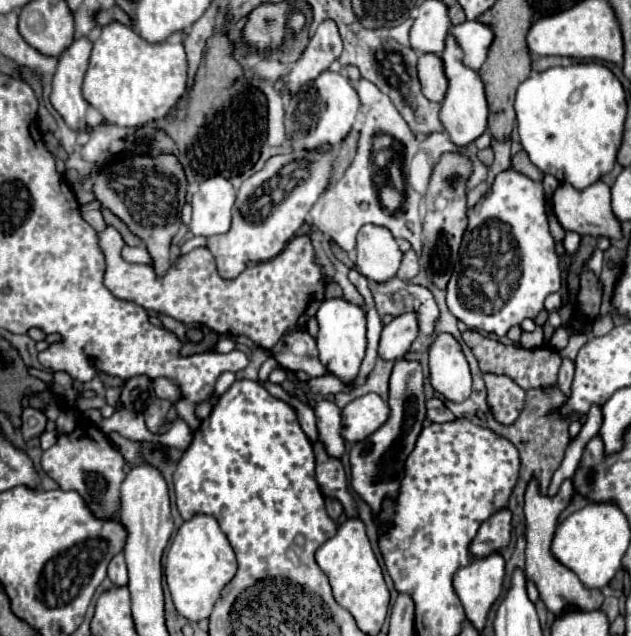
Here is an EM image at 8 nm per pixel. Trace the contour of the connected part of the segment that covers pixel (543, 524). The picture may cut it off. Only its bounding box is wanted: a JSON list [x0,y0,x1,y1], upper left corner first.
[524,479,604,616]

